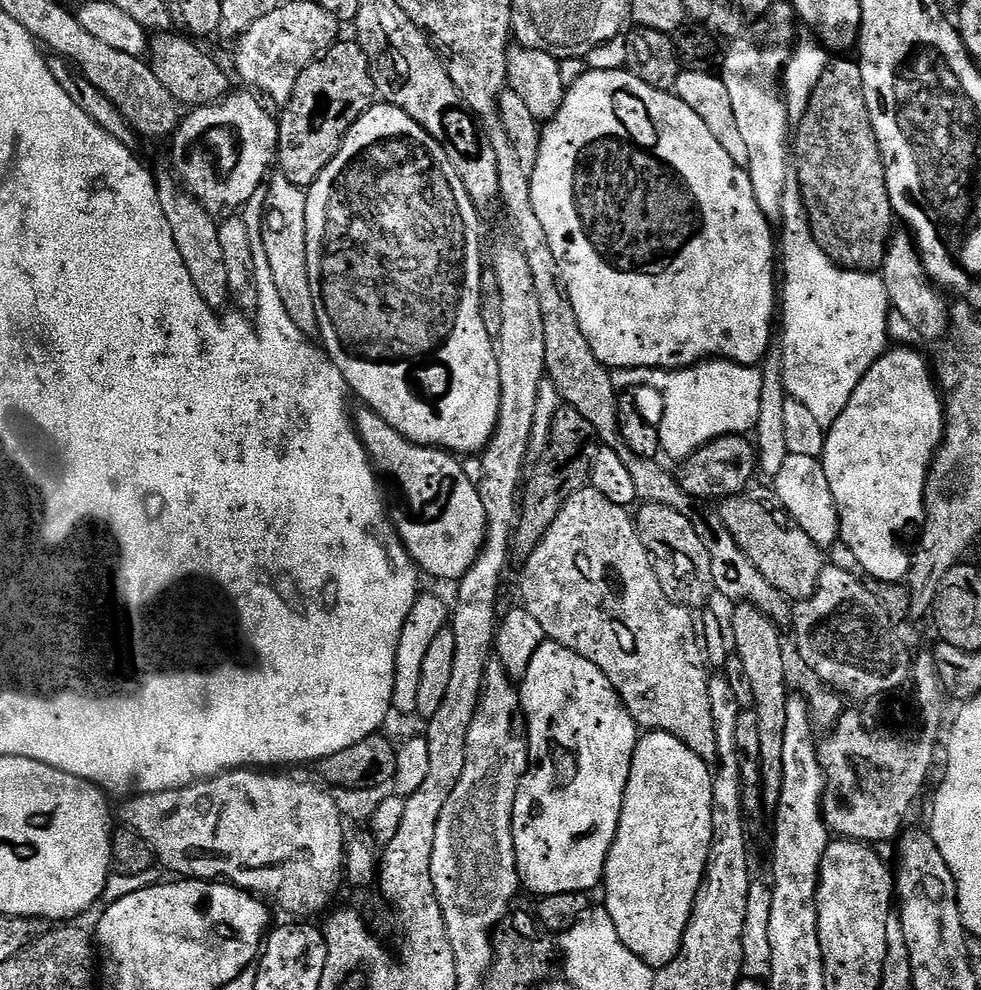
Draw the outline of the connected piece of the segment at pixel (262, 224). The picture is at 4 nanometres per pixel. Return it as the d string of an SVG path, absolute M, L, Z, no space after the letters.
M283 174L277 175L277 180L271 180L267 181L266 191L262 196L264 217L258 221L258 244L262 249L262 260L274 278L274 286L278 286L282 306L286 306L286 314L290 314L294 326L298 326L304 336L316 338L320 335L318 310L314 310L314 294L310 294L310 274L306 266L308 193L305 189L294 186L294 182L287 180Z

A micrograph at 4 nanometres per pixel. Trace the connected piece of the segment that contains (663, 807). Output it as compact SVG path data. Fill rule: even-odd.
M645 731L637 739L618 830L604 867L602 904L614 922L614 930L618 930L618 938L622 938L622 946L630 954L638 954L654 970L665 968L680 953L692 907L704 880L712 845L713 775L709 761L670 734Z

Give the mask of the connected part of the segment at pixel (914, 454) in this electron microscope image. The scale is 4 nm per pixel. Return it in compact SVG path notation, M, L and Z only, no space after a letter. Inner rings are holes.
M896 346L879 356L874 366L866 370L862 382L858 382L854 394L850 394L850 402L846 402L846 410L842 410L838 422L827 429L824 437L822 463L838 510L840 540L860 563L859 571L884 584L896 584L899 580L901 583L910 570L912 558L909 549L900 545L900 535L911 524L919 525L924 519L928 472L944 437L942 393L929 361L927 364L915 351L912 346Z

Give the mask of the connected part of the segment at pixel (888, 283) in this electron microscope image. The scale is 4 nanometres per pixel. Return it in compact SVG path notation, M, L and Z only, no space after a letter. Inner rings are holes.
M897 231L888 241L888 249L882 265L884 285L888 291L888 302L893 309L902 314L914 326L920 340L936 340L945 335L950 323L950 304L944 301L945 293L926 274L920 253L909 233Z

